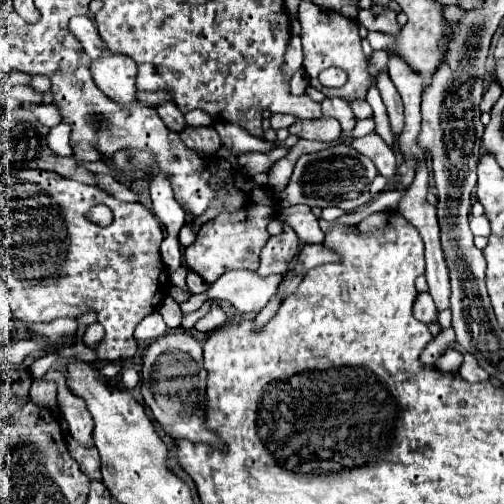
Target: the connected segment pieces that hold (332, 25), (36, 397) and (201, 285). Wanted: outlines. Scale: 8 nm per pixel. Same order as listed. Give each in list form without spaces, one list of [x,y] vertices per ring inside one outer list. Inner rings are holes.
[[[301,1],[299,5],[299,21],[301,21],[301,33],[303,33],[303,69],[309,77],[309,85],[325,93],[327,97],[339,97],[345,101],[357,101],[365,99],[367,89],[371,87],[371,75],[367,71],[367,57],[361,49],[361,37],[359,37],[359,23],[355,19],[349,19],[341,15],[339,11],[321,9],[309,1]],[[327,67],[339,67],[347,73],[347,83],[339,89],[327,89],[319,83],[319,73]]]
[[[37,379],[31,387],[31,399],[35,403],[43,403],[45,407],[49,405],[49,409],[55,409],[55,399],[57,399],[57,393],[55,393],[55,385],[51,385],[51,381],[43,381],[43,379]]]
[[[187,273],[187,289],[197,295],[197,293],[205,293],[207,291],[207,283],[199,277],[199,273]]]

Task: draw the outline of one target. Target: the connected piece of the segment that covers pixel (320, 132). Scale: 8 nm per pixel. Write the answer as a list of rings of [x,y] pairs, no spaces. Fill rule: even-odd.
[[[321,117],[321,119],[311,119],[303,121],[297,119],[289,127],[291,135],[297,135],[301,139],[313,139],[313,141],[335,141],[341,135],[341,125],[333,117]]]

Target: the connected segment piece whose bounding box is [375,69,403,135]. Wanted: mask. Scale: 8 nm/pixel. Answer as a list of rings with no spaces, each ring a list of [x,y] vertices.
[[[387,69],[379,71],[377,77],[375,77],[375,83],[377,83],[377,89],[383,97],[383,103],[387,107],[387,113],[389,113],[389,121],[391,121],[391,127],[393,127],[393,133],[399,135],[401,129],[403,129],[403,103],[401,103],[401,97],[393,85],[393,81],[389,79],[389,73]]]

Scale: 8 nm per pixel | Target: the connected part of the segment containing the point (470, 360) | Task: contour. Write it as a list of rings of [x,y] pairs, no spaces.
[[[465,353],[465,361],[463,361],[461,369],[459,369],[459,375],[461,375],[465,381],[471,381],[471,383],[483,381],[483,379],[489,377],[489,375],[479,367],[479,363],[475,361],[475,357],[473,357],[471,353]]]

